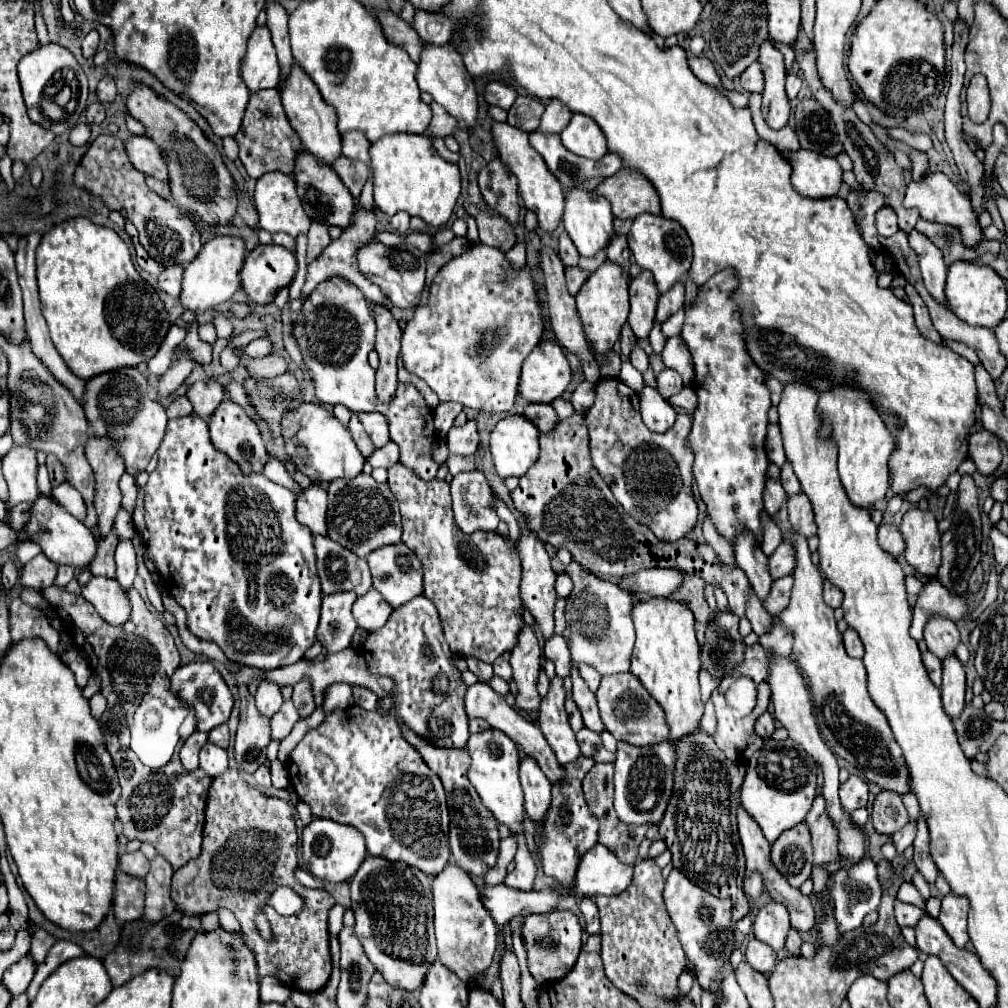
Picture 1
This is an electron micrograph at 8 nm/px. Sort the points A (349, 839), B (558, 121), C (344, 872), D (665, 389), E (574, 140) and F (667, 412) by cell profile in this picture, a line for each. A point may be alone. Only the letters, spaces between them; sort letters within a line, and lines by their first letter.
A C
B
D
E
F

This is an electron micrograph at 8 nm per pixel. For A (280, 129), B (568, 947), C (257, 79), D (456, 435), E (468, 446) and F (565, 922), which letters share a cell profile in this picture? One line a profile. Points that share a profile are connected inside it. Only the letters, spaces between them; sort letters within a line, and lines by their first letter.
A
B F
C
D E

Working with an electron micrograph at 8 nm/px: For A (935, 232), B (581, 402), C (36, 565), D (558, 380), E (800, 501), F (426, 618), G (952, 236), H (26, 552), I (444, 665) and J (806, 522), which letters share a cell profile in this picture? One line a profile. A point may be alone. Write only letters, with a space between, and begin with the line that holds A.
A G
B
C
D
E J
F I
H

